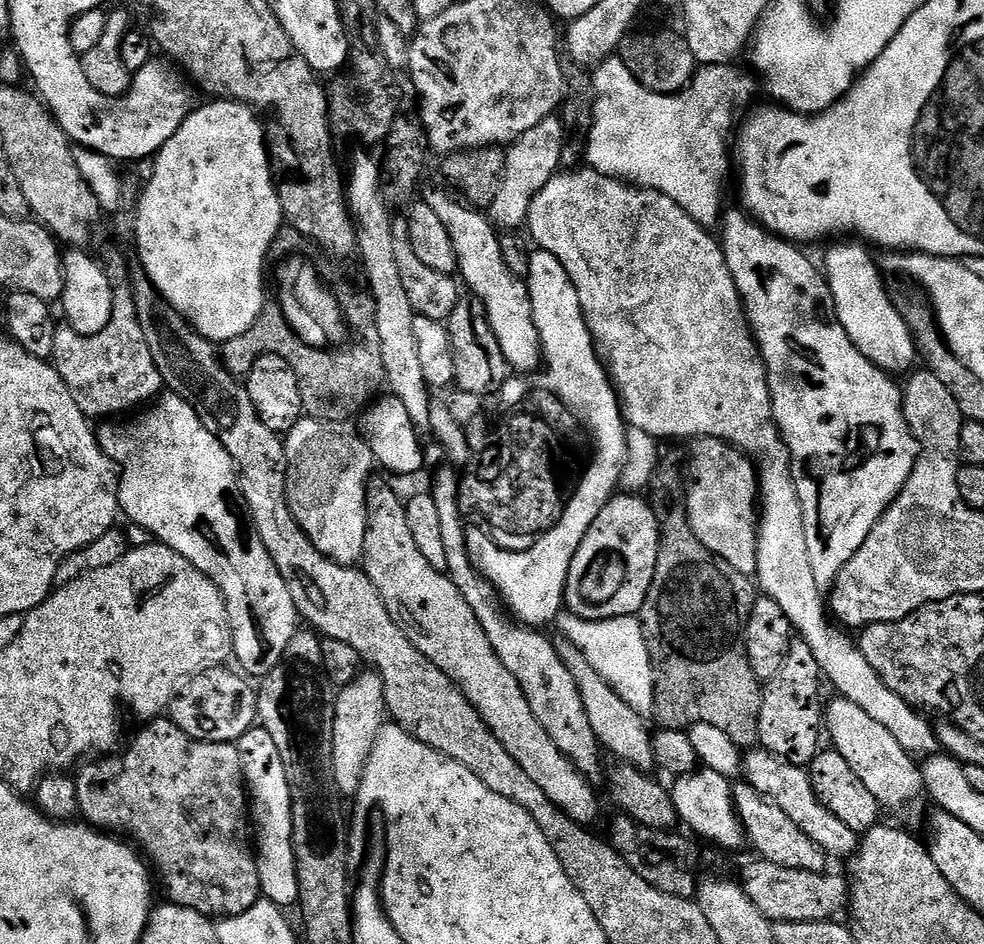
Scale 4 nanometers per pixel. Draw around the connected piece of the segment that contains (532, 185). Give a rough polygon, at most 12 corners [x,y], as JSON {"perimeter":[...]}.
{"perimeter":[[547,116],[507,149],[490,209],[500,230],[525,227],[561,171],[568,132]]}

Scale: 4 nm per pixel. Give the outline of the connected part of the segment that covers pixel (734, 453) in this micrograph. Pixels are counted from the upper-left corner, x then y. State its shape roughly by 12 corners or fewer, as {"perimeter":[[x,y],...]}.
{"perimeter":[[718,436],[690,460],[688,521],[734,570],[756,570],[749,461]]}

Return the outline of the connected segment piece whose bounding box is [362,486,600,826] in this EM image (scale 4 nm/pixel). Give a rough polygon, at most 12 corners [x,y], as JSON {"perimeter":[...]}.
{"perimeter":[[369,487],[363,575],[574,823],[600,800],[451,575]]}

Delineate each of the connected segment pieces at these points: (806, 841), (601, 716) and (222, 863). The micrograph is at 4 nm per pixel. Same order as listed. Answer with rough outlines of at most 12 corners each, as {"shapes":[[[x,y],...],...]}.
{"shapes":[[[751,784],[734,788],[747,839],[778,866],[825,867],[818,845]],[[567,657],[597,741],[631,767],[656,764],[645,717],[584,659]],[[145,723],[74,776],[171,903],[262,898],[235,743]]]}

